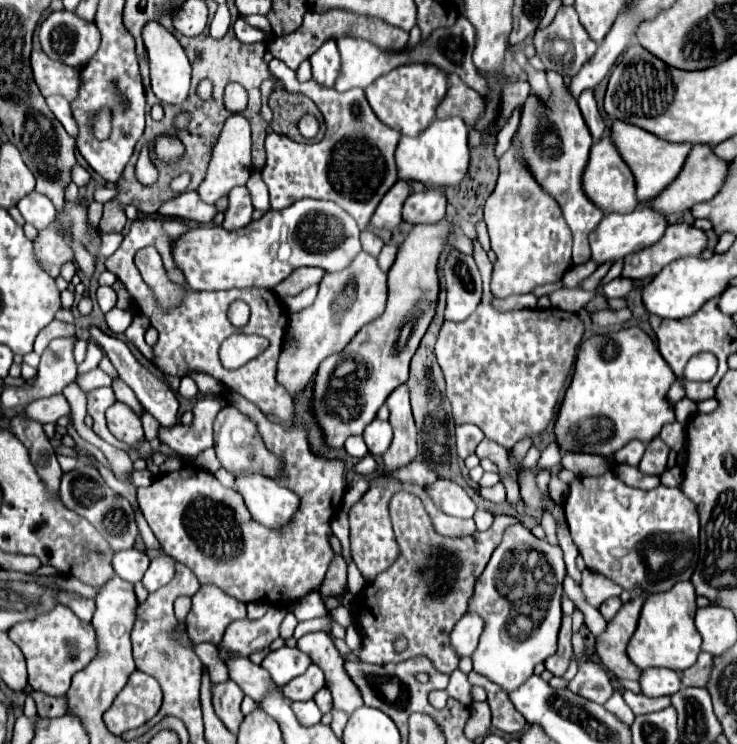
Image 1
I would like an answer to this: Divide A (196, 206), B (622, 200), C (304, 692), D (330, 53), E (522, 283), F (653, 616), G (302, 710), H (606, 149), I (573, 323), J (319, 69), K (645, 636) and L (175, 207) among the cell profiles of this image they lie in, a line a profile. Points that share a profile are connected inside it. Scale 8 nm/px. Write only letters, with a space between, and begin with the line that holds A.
A L
B H
C
D J
E
F K
G
I

